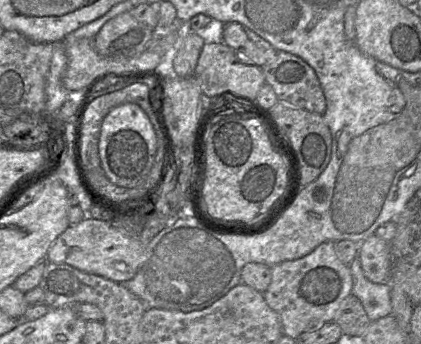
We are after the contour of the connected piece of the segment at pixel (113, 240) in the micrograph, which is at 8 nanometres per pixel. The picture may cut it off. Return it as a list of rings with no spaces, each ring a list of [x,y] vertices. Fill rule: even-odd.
[[[86,216],[76,225],[69,225],[69,227],[57,237],[47,252],[46,261],[65,263],[81,271],[121,283],[132,279],[136,275],[143,261],[143,252],[144,245],[140,241],[122,233],[110,222],[91,219]]]

